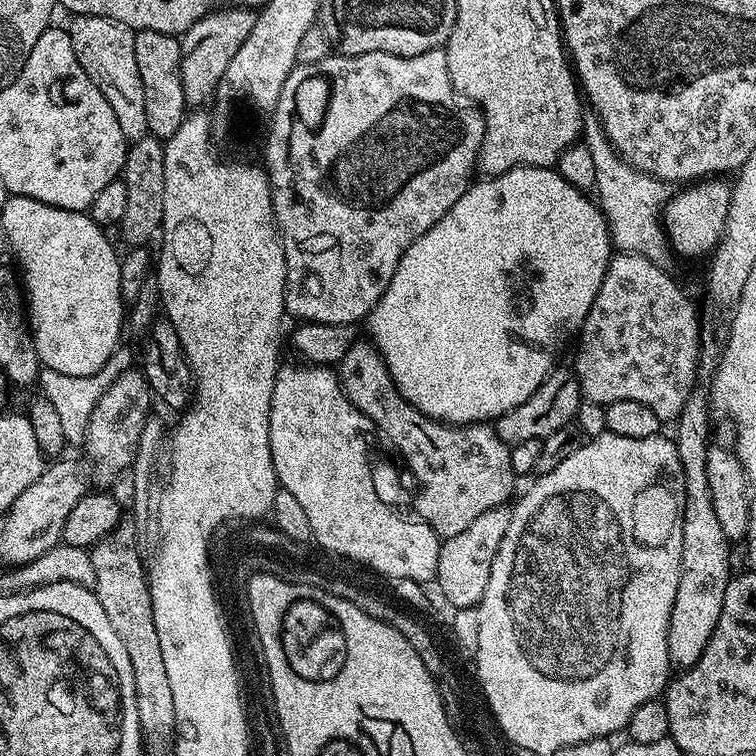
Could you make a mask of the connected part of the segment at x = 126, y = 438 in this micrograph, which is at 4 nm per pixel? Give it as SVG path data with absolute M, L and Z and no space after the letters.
M140 370L124 372L98 398L82 443L82 449L92 463L90 480L97 489L107 489L112 486L108 484L114 483L123 472L125 475L131 469L144 423L150 418L148 407L151 404L154 404L152 389L144 381L144 373Z

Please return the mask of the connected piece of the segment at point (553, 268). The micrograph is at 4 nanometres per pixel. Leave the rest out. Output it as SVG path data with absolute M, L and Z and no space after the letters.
M512 168L501 176L490 176L475 181L458 202L426 234L419 236L402 254L402 262L398 262L398 270L394 270L394 278L390 278L390 286L382 294L382 298L372 307L370 323L372 323L371 343L380 351L380 357L392 375L392 381L400 396L410 402L422 414L431 420L441 420L444 424L483 424L494 422L506 410L514 410L514 406L522 406L538 386L553 371L557 363L556 355L564 348L564 343L580 331L586 314L590 314L590 306L594 306L594 298L598 298L598 290L602 286L602 278L606 278L606 270L614 255L612 235L608 229L599 203L591 195L579 192L566 178L550 168Z

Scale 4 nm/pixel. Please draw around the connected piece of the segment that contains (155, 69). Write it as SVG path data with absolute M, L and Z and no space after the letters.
M154 30L137 31L134 38L134 58L138 58L138 74L142 74L142 94L146 94L146 126L149 133L167 138L182 126L186 105L182 94L180 73L180 40Z

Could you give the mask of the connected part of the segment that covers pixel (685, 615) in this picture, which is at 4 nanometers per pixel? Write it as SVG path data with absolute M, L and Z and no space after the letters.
M707 387L692 389L686 406L674 421L674 439L684 470L684 513L682 514L682 566L678 578L678 594L674 598L674 610L668 623L668 658L677 669L694 666L702 658L702 650L710 642L722 614L722 602L726 598L726 586L734 569L728 559L732 552L726 534L714 514L714 502L710 502L710 482L706 476L708 437L708 412L710 392Z

